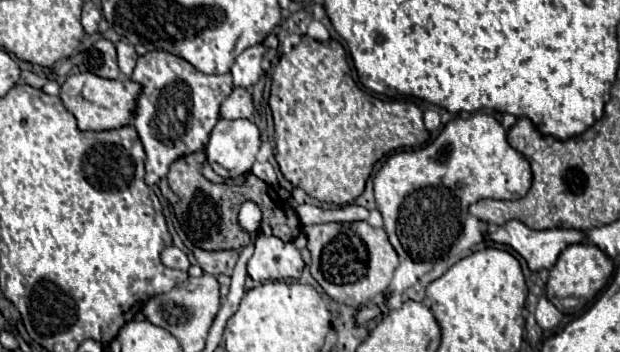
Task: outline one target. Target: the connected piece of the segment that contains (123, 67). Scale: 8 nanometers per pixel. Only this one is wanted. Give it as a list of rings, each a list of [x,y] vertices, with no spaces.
[[[117,42],[117,56],[119,56],[119,70],[123,76],[131,76],[137,64],[137,52],[127,42]]]

